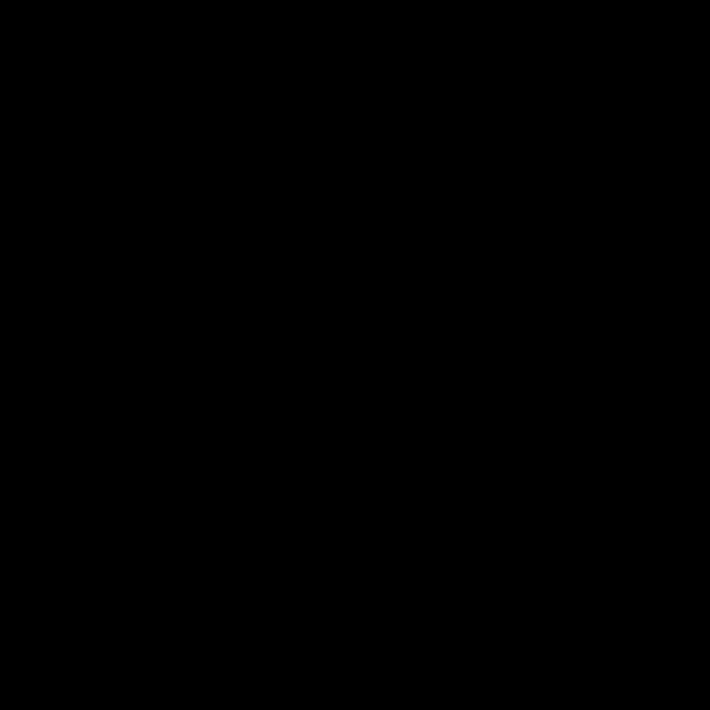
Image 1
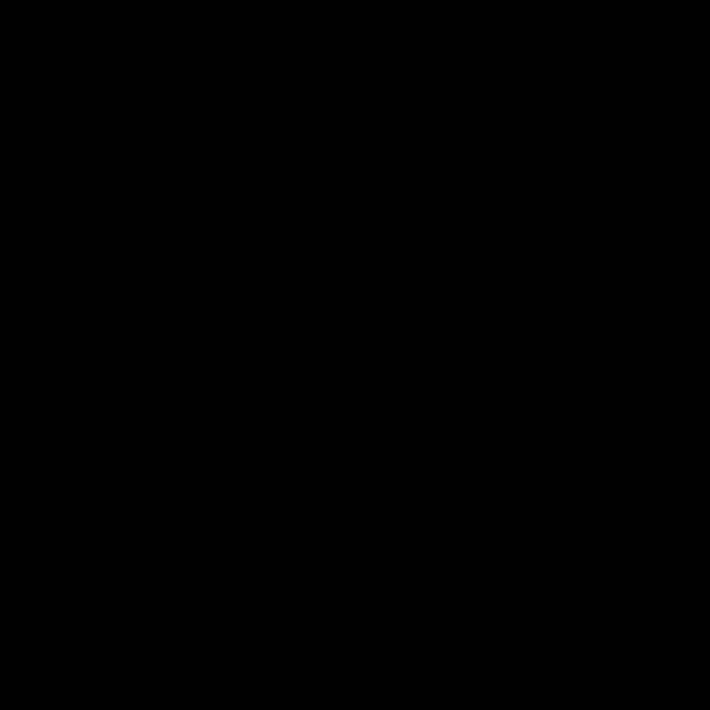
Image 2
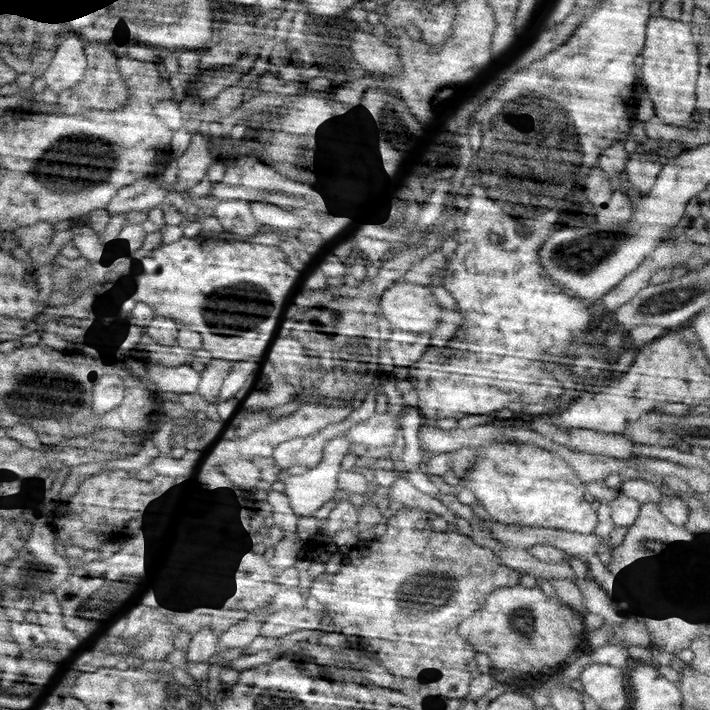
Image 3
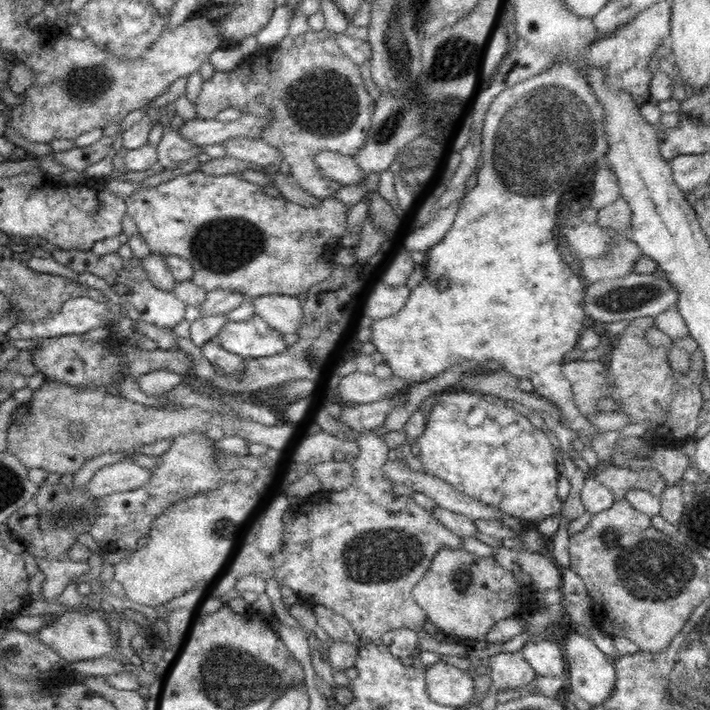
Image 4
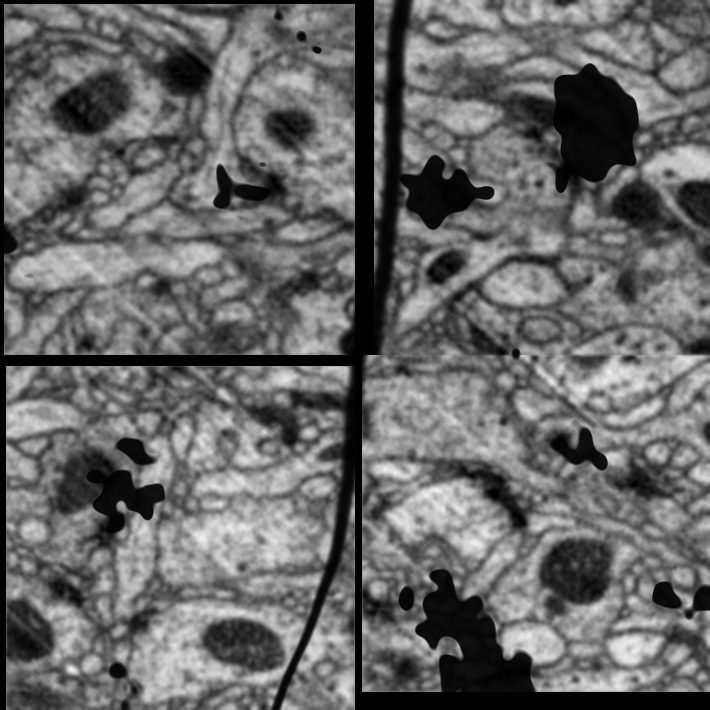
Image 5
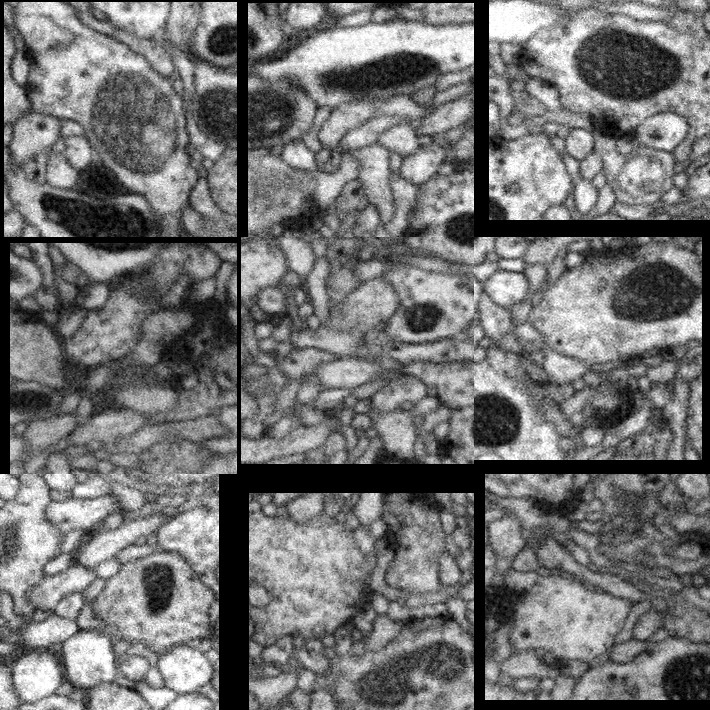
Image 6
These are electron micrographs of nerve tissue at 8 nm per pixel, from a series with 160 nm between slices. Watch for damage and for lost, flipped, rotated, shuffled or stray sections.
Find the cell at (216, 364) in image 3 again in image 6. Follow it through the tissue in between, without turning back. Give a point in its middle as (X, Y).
(496, 320)

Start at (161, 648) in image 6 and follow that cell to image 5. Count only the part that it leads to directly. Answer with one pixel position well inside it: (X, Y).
(571, 579)

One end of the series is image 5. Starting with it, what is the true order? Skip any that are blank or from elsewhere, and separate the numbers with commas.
5, 6, 3, 4

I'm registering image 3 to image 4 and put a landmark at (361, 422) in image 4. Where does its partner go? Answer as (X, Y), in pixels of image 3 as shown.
(390, 464)

